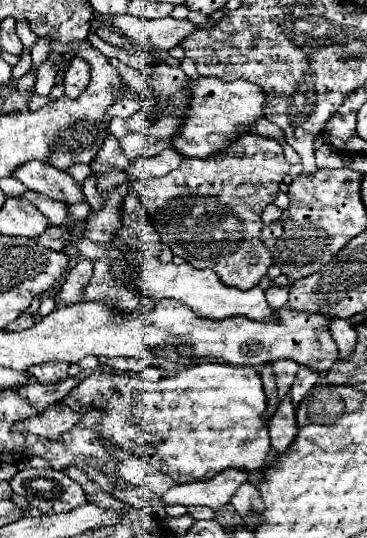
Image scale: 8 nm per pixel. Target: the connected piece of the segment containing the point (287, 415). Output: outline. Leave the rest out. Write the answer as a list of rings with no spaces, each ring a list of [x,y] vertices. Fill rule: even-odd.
[[[285,397],[281,399],[277,411],[273,413],[273,417],[267,423],[269,427],[269,439],[271,445],[277,453],[283,453],[283,449],[287,449],[287,445],[291,445],[291,439],[297,435],[297,425],[295,425],[295,407],[293,403],[285,403]]]

